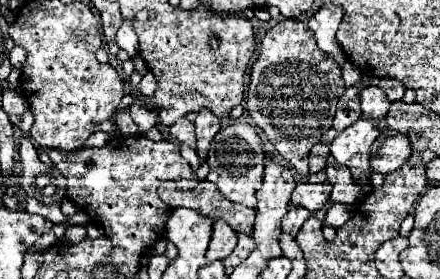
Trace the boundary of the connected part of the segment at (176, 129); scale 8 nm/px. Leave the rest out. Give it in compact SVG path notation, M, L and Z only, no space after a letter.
M179 118L175 124L171 124L169 132L181 144L189 144L191 148L195 148L195 128L193 128L193 124L187 118Z

